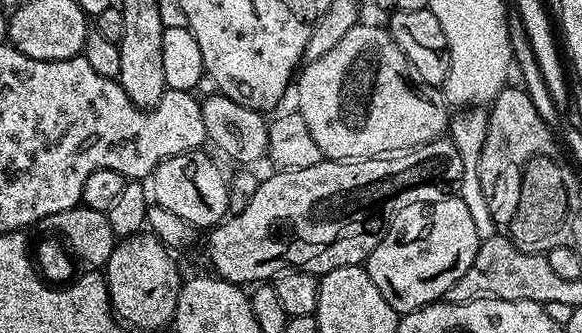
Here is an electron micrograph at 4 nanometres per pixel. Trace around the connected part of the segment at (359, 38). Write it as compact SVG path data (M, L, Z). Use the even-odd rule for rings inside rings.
M358 22L356 27L351 28L343 41L335 45L335 49L323 53L323 57L306 62L295 79L296 110L303 121L307 121L307 129L311 129L311 137L315 137L315 145L319 145L325 159L376 159L412 151L414 147L442 138L449 126L451 107L444 94L436 87L421 89L425 91L409 87L408 81L401 75L412 76L413 66L399 45L395 45L384 26L376 27L373 23L365 22Z

